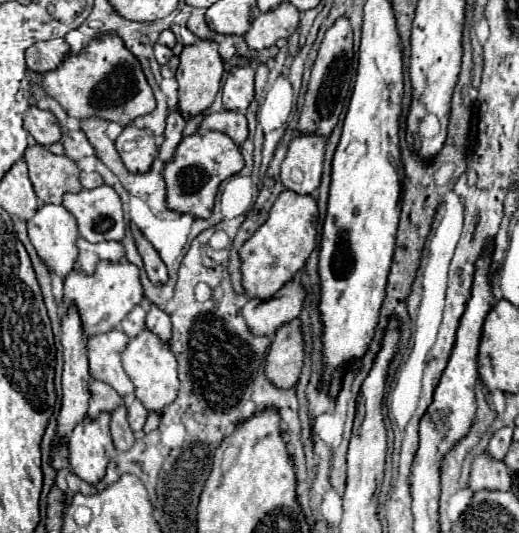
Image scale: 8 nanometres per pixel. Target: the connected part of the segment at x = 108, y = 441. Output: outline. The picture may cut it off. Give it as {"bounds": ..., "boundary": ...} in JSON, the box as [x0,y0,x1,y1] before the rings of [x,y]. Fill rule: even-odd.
{"bounds":[68,413,116,485],"boundary":[[[102,413],[94,421],[84,419],[74,427],[68,441],[72,471],[90,485],[96,485],[104,477],[106,465],[116,453],[108,423],[110,413]]]}

